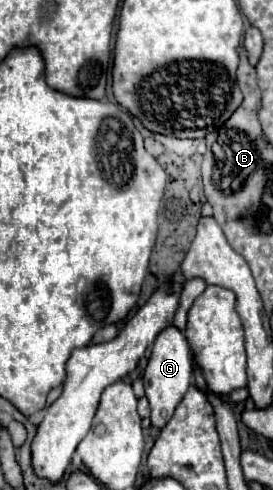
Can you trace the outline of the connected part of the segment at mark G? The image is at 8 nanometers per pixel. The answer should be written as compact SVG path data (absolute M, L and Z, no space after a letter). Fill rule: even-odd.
M167 325L155 339L153 351L149 357L149 363L143 373L143 383L145 383L145 395L151 405L151 423L155 427L165 427L169 419L175 413L177 403L181 397L187 393L191 385L191 375L193 375L193 361L191 361L191 351L185 335L175 327Z

